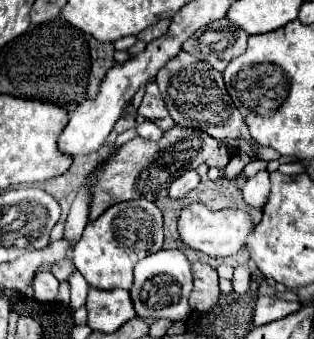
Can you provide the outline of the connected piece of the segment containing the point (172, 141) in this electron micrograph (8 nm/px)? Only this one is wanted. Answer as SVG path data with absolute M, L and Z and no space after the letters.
M173 127L163 135L161 141L147 141L137 137L125 143L123 147L119 147L119 151L115 151L113 157L105 159L103 167L95 171L97 181L91 181L89 221L95 221L105 209L121 201L131 201L131 199L155 201L157 195L169 189L169 185L185 171L195 169L201 163L223 169L231 161L231 157L233 155L225 145L221 145L217 139L197 129Z

